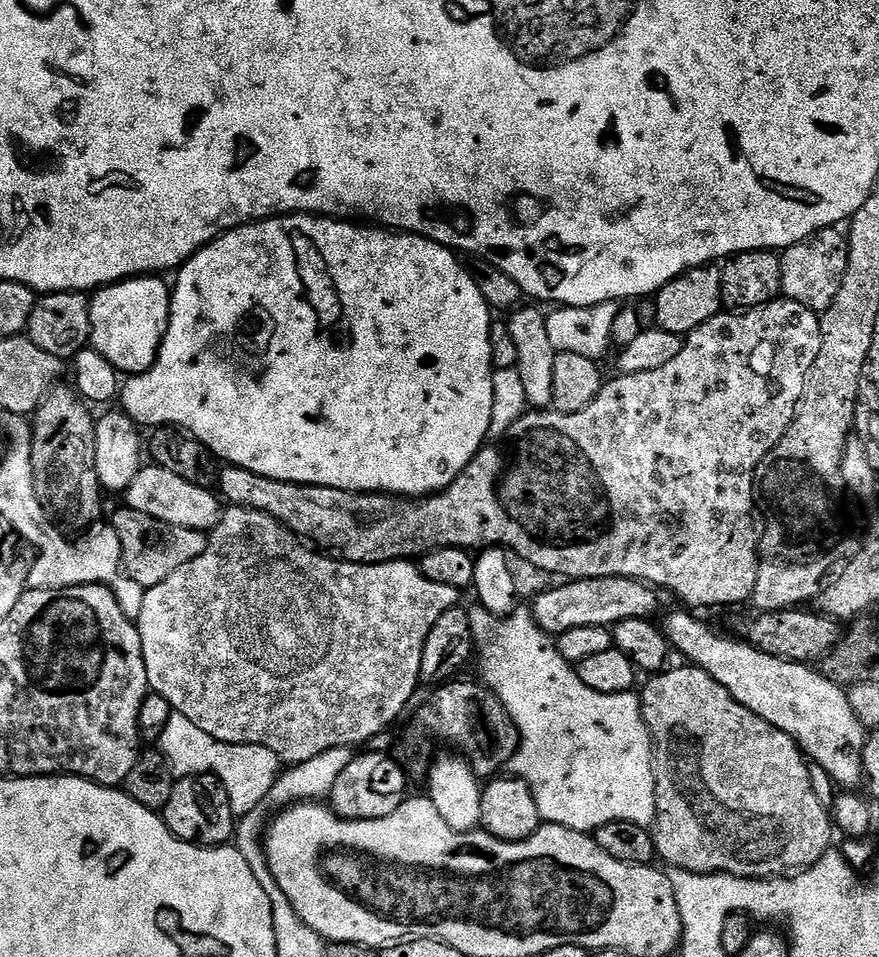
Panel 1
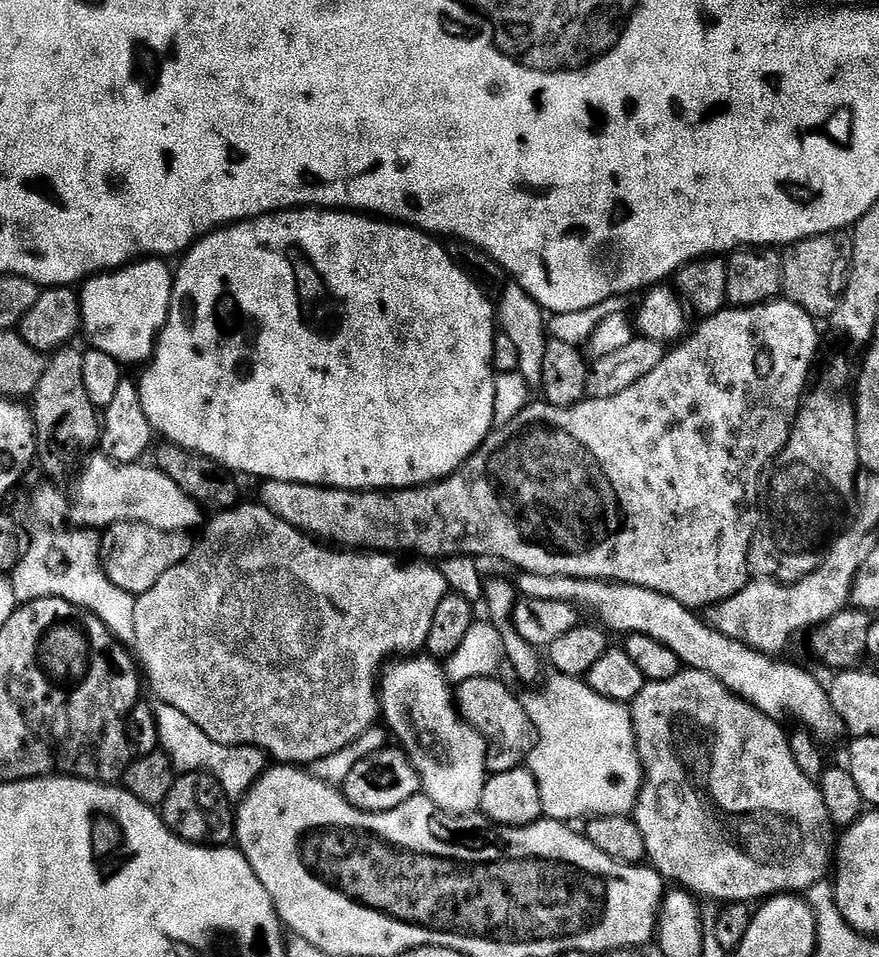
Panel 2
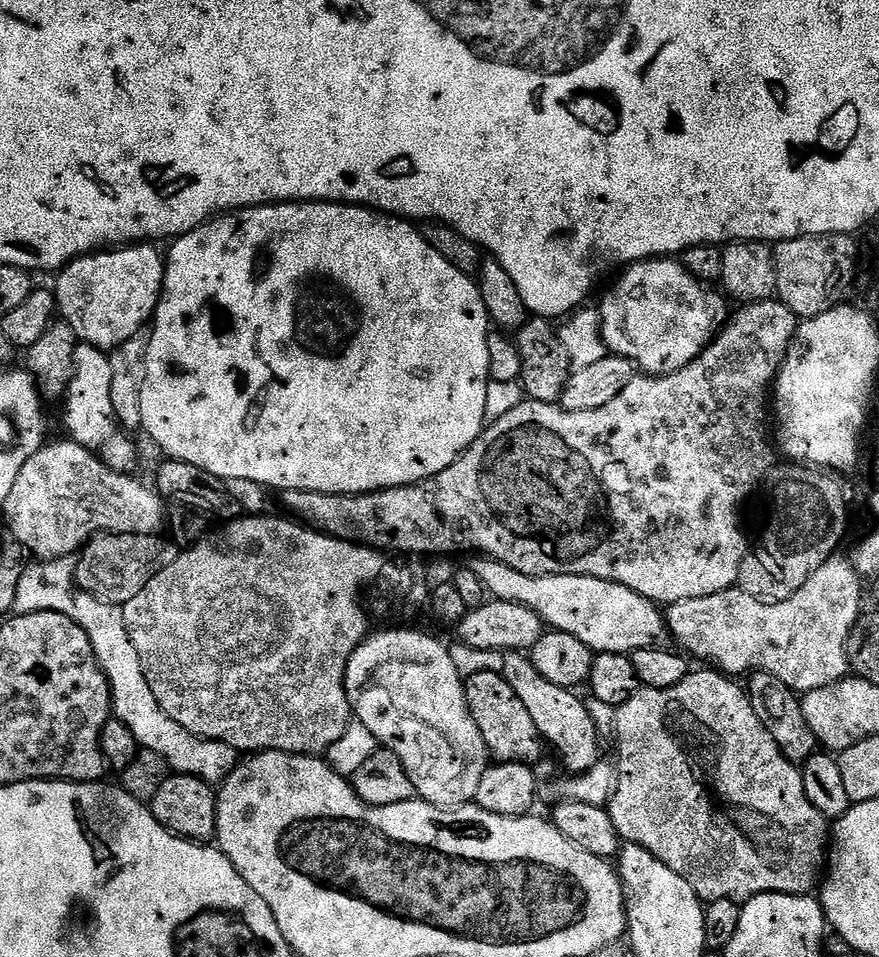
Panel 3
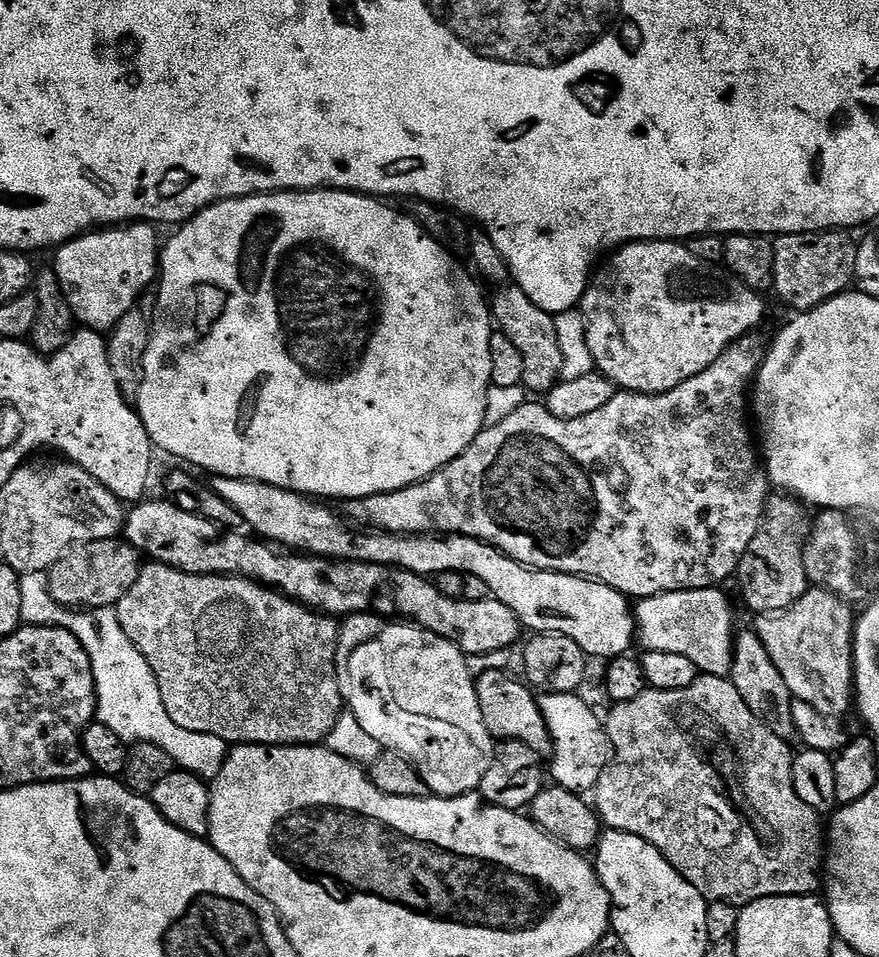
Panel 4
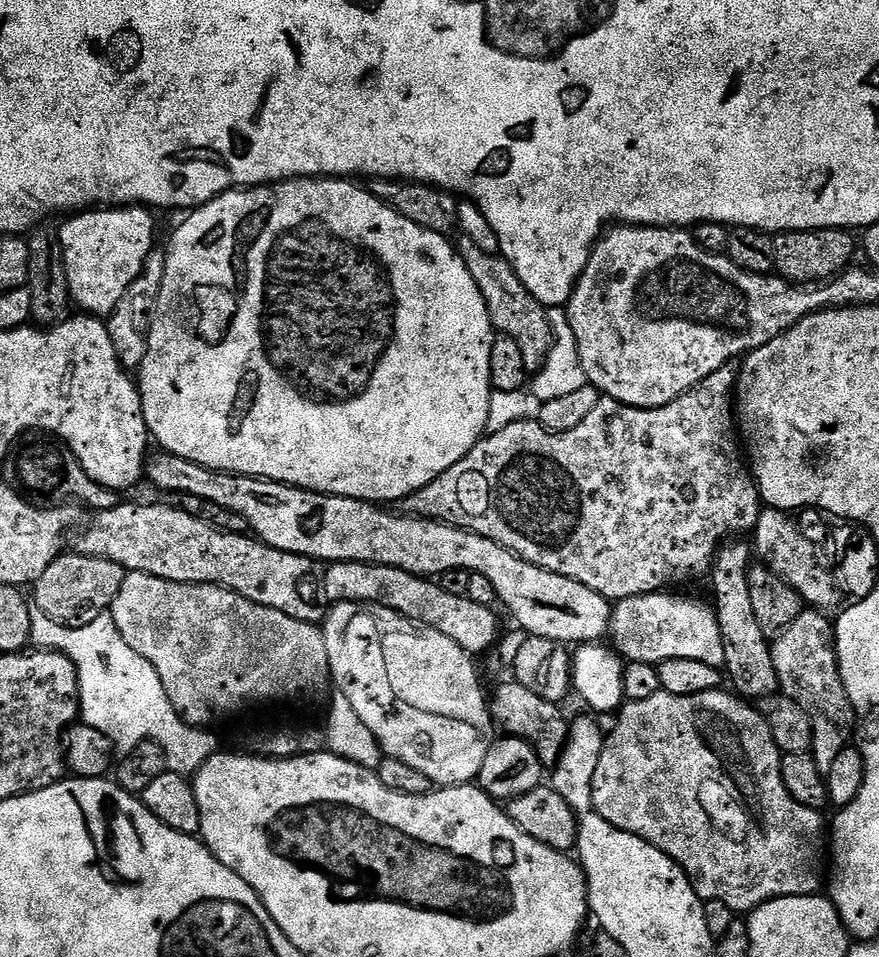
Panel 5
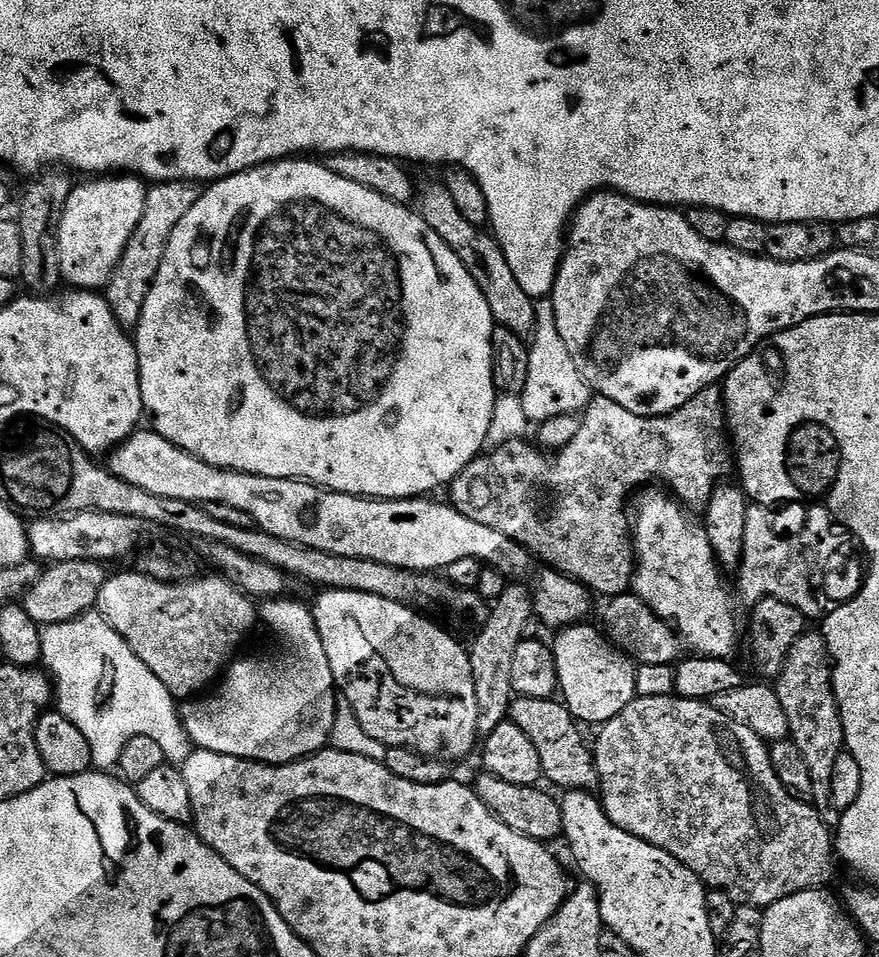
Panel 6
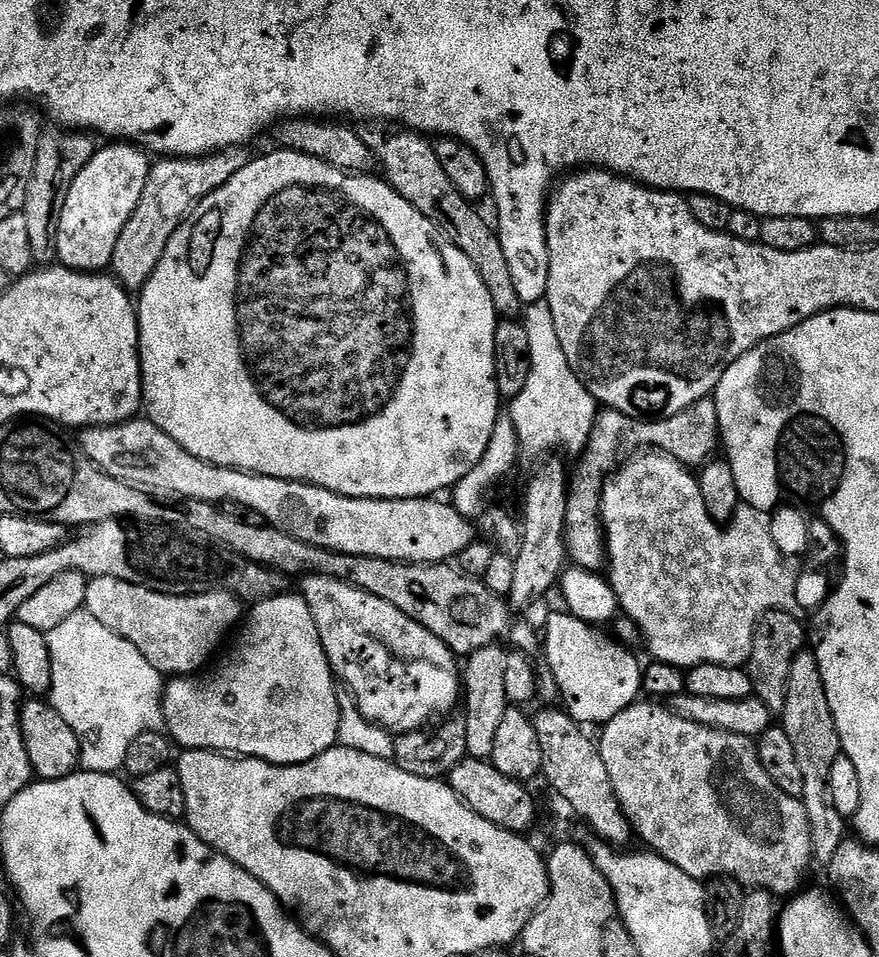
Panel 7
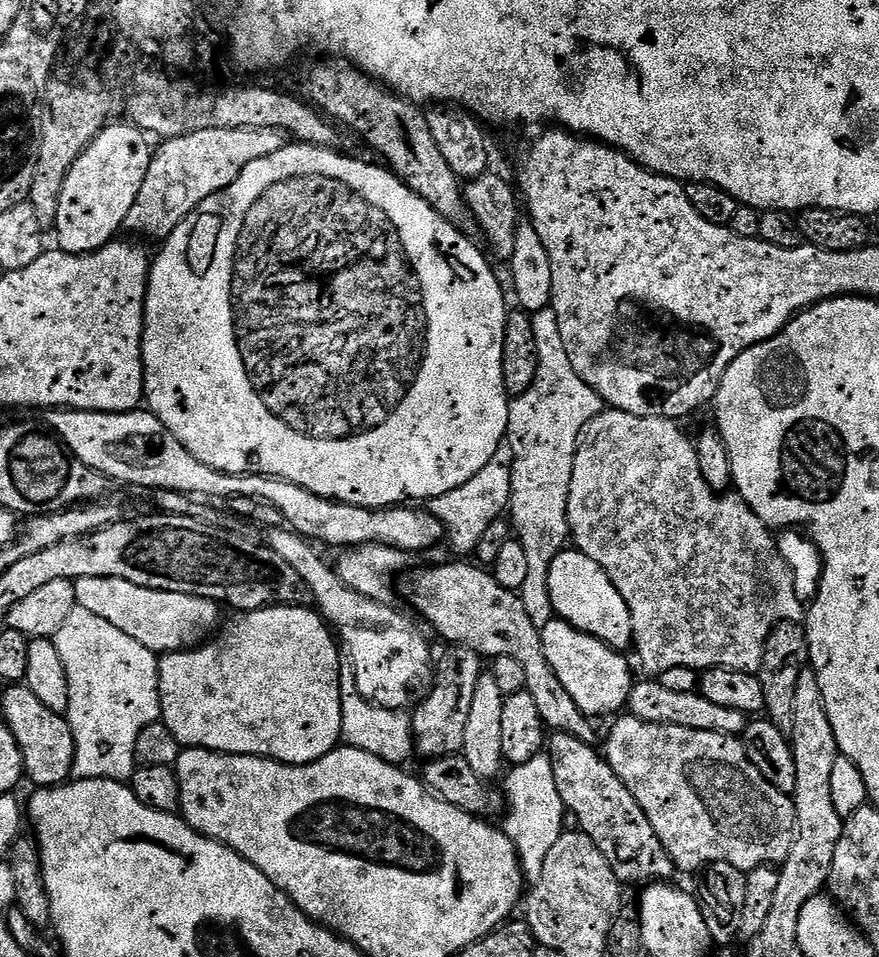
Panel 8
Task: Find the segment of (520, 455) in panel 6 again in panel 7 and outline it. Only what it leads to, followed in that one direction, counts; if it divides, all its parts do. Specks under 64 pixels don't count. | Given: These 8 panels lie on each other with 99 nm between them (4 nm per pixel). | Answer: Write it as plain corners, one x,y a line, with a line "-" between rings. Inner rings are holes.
715,399
699,400
694,406
665,420
635,420
613,408
596,413
596,424
579,457
580,465
570,480
568,489
568,522
566,525
566,556
575,567
599,573
606,564
604,525
600,522
600,496
604,481
633,454
655,450
673,456
680,464
696,470
717,455
721,447
720,423

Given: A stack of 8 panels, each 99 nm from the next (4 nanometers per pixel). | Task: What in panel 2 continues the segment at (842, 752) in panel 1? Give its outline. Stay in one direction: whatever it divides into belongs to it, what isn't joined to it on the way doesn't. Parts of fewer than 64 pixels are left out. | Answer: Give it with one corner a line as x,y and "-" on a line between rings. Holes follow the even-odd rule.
525,572
519,578
521,580
518,580
518,592
521,597
546,598
554,602
573,604
578,610
583,610
585,613
588,611
590,615
597,616
597,618
592,618
599,621
612,634
615,632
646,634
650,638
662,642
662,646
674,650
674,654
680,659
681,665
685,669
705,672
718,678
718,682
722,682
722,686
726,686
735,696
742,697
747,704
753,704
759,712
771,716
773,720
783,721
784,716
789,716
790,719
797,720
795,722
797,725
807,728
820,742
832,740
836,735
841,735
840,719
830,702
827,687
823,683
820,685
810,673
802,668
795,668
792,664
779,664
781,662
779,659
766,656
763,652
756,652
753,648
747,648
745,644
737,640
726,638
701,617
700,621
696,617
699,615
693,609
682,606
682,602
674,602
674,598
670,598
666,594
658,594
654,590
646,590
633,584
618,584
606,580
579,580
573,576
543,576

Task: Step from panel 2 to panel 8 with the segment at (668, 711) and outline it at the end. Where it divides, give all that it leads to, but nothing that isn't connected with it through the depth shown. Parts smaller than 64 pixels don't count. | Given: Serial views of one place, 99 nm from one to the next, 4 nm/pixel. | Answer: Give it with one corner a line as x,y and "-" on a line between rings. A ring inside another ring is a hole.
624,714
608,732
608,765
634,794
638,806
650,818
654,834
662,842
673,865
684,872
696,872
709,864
729,864
745,874
755,868
783,865
796,837
796,808
791,795
780,792
756,773
743,743
737,737
690,730
669,724
644,724

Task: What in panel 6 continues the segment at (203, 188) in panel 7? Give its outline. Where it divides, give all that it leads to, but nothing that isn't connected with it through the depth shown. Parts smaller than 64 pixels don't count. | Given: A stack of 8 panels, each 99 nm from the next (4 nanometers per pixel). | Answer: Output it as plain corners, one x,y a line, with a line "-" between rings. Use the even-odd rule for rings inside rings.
187,181
158,182
149,189
142,220
135,228
130,242
127,243
119,265
112,275
112,280
104,292
111,312
125,328
134,328
140,321
142,307
145,306
152,282
157,276
158,267
161,266
162,258
165,256
170,234
173,233
178,222
186,216
186,211
194,206
199,193
199,187
195,183

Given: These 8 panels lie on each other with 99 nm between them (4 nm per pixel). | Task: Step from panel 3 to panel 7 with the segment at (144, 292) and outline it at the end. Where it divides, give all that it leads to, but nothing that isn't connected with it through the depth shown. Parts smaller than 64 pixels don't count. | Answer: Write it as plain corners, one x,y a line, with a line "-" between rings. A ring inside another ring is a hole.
131,142
105,145
92,155
90,162
86,162
78,178
74,178
58,222
56,254
59,263
76,272
100,274
111,265
119,235
134,214
146,187
149,153

